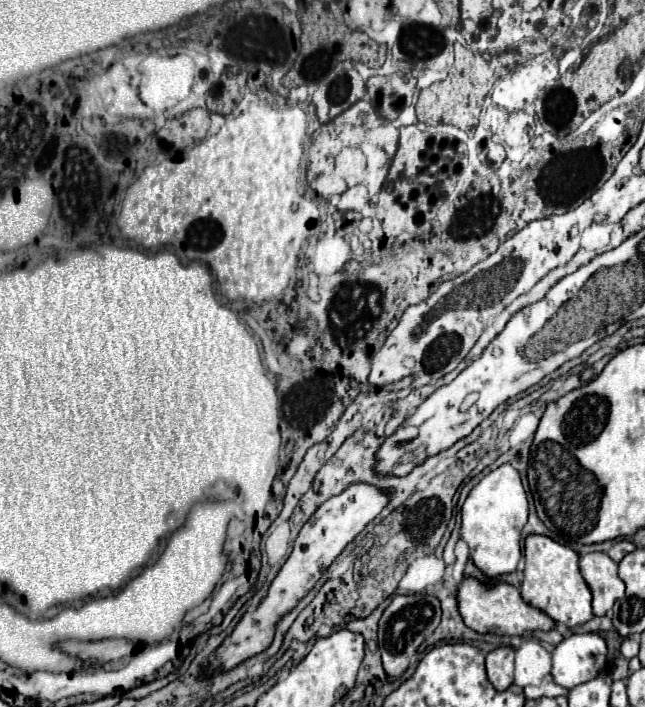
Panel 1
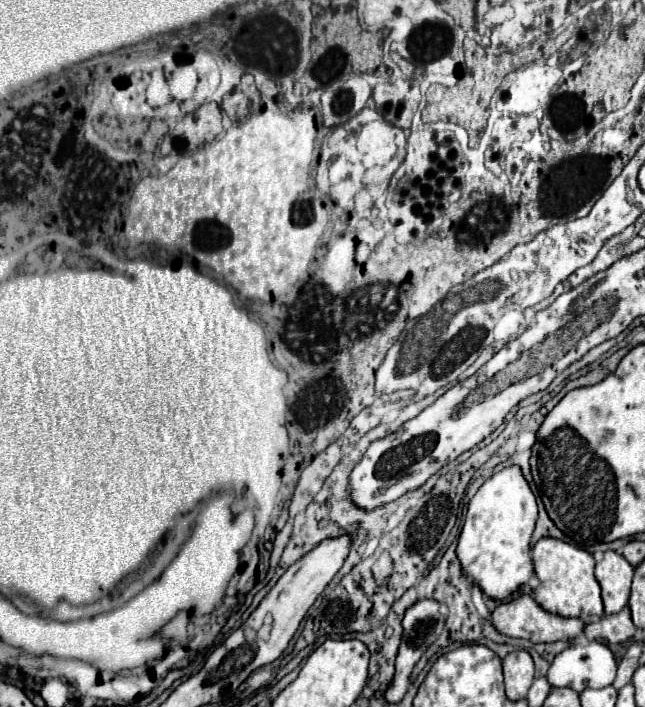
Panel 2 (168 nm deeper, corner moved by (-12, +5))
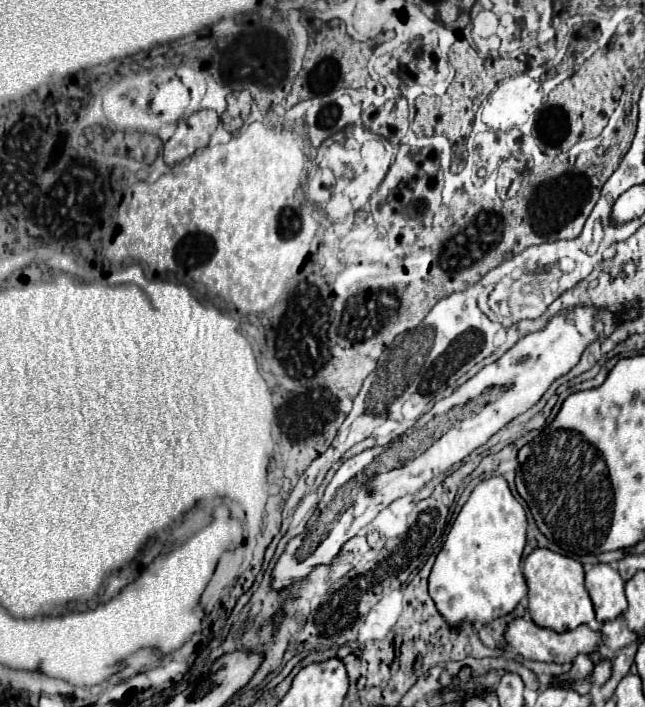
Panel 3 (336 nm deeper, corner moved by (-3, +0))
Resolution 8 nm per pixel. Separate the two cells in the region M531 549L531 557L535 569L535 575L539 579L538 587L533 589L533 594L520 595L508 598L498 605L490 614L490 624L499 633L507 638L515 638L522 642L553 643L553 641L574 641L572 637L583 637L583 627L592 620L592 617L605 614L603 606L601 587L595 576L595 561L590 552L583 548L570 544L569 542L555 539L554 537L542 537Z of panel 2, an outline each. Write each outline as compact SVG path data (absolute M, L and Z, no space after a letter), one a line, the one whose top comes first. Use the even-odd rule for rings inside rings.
M542 537L531 549L538 587L533 589L533 599L549 613L562 617L576 617L588 623L592 617L605 614L601 587L595 576L595 561L590 552L569 542Z
M533 594L520 595L519 597L508 598L502 604L498 605L490 614L490 624L495 627L499 633L507 638L515 638L522 642L531 641L532 643L553 643L553 641L574 641L572 637L583 637L583 627L585 622L576 617L562 617L549 613L538 605L533 599Z

